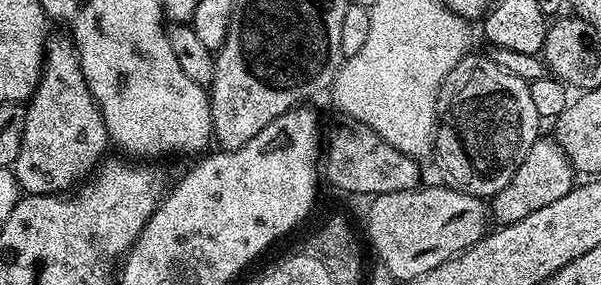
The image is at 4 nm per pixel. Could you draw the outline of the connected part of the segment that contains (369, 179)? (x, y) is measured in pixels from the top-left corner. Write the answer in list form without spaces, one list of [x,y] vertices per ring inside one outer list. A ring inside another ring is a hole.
[[[345,118],[337,127],[327,128],[326,142],[322,147],[322,175],[329,179],[340,191],[349,191],[352,195],[398,193],[414,190],[421,186],[420,167],[413,156],[394,149],[374,129],[356,119]]]

